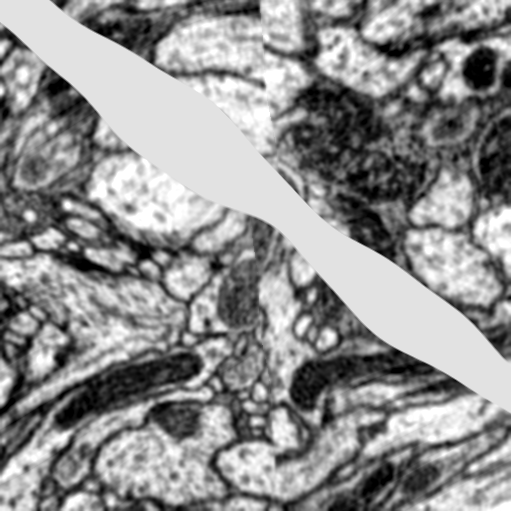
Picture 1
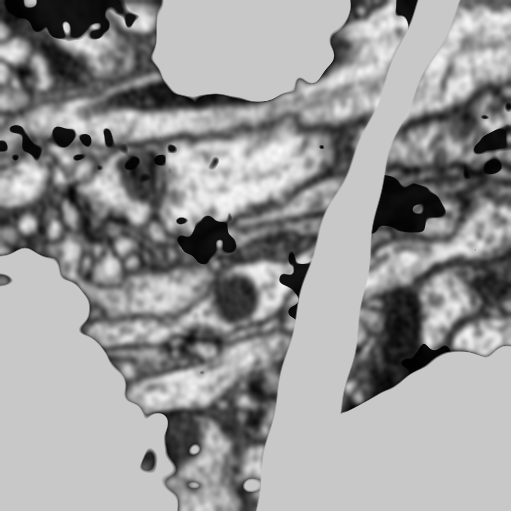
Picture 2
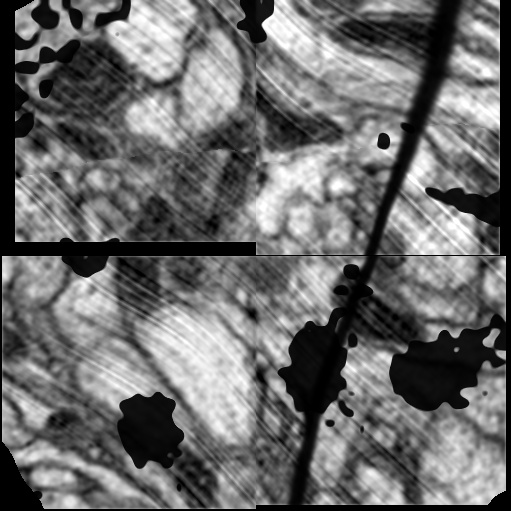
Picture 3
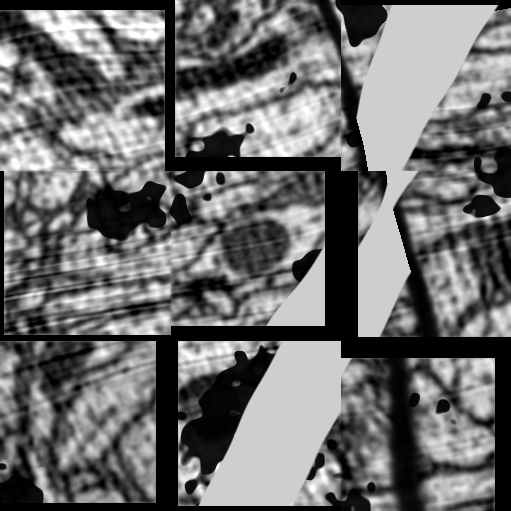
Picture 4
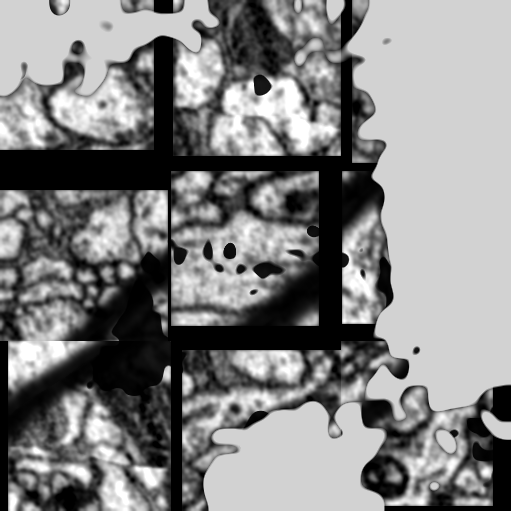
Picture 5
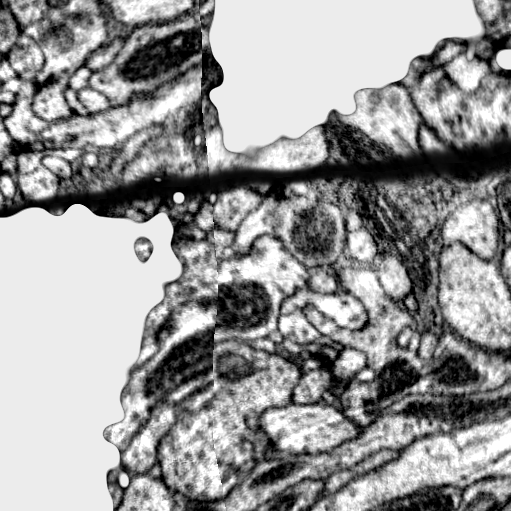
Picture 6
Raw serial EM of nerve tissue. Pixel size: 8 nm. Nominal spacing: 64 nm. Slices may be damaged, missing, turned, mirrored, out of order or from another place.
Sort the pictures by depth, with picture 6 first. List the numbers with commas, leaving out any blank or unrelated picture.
6, 3, 1, 5, 4, 2

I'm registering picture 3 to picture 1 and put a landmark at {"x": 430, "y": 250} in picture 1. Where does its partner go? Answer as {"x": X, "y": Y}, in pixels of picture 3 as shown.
{"x": 210, "y": 102}

